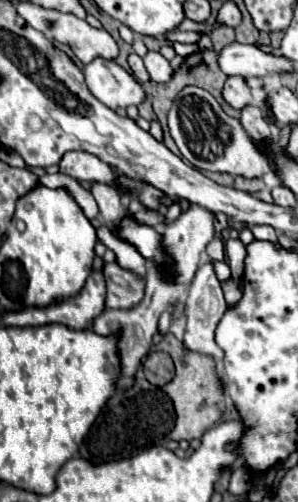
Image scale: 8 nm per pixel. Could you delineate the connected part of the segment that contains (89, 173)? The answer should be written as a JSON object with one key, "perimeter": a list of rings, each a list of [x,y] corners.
{"perimeter":[[[69,151],[59,161],[59,171],[77,181],[99,181],[115,187],[115,169],[99,157],[83,151]]]}

